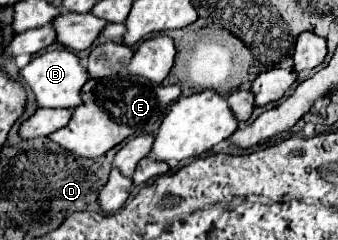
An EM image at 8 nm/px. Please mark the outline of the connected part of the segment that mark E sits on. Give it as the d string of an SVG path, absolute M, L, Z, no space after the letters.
M121 74L117 78L91 78L81 88L83 104L73 110L65 128L49 134L49 140L77 156L97 158L133 134L149 134L151 128L165 116L167 106L175 102L179 94L179 86L153 84L143 76Z

